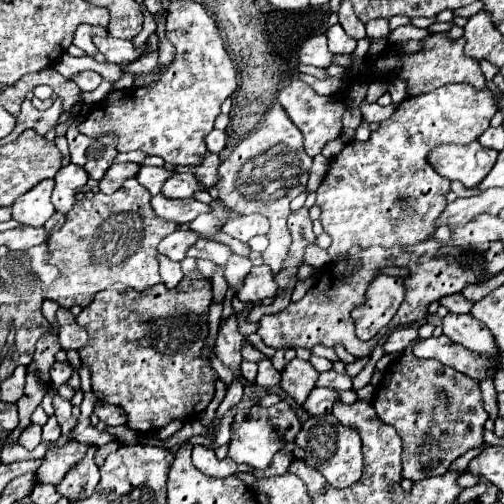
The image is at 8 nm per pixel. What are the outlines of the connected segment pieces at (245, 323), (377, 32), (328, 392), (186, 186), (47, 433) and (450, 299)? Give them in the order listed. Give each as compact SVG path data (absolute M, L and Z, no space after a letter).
M245 302L245 310L243 312L235 312L237 315L237 326L243 337L249 336L249 334L253 334L257 330L257 322L251 322L249 320L251 308L253 308L253 304L251 302Z
M369 20L367 24L365 24L365 28L367 28L367 36L369 38L387 38L389 36L389 26L387 26L387 20Z
M317 386L313 388L313 392L309 394L309 398L305 400L303 408L307 412L311 412L313 416L321 416L321 414L329 414L333 404L339 400L339 392L333 390L333 388L323 388L323 386Z
M173 174L161 188L161 192L169 198L191 198L195 192L205 190L201 180L195 174Z
M51 416L51 418L47 420L47 424L43 426L43 440L47 440L47 442L55 442L59 436L61 436L61 430L59 430L57 418Z
M453 294L453 296L445 296L445 300L439 300L439 304L443 304L449 312L453 314L469 314L473 308L473 302L465 300L463 294Z

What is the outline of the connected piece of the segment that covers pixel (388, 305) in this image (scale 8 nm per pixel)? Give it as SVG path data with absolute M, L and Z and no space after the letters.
M385 274L377 276L377 280L373 280L373 286L369 286L365 306L353 310L357 338L369 340L383 326L387 326L389 320L395 316L403 296L405 288L401 286L401 278Z

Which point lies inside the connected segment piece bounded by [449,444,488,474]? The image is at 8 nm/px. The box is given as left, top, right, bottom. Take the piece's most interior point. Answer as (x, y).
(460, 465)

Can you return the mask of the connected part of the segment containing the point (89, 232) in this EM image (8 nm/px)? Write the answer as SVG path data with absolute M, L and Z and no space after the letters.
M127 178L115 194L97 192L77 200L63 228L49 240L51 260L61 268L61 278L49 290L49 298L63 308L89 306L97 292L111 284L123 284L135 290L147 290L161 282L157 244L173 230L177 222L159 218L151 204L149 190L137 178Z

